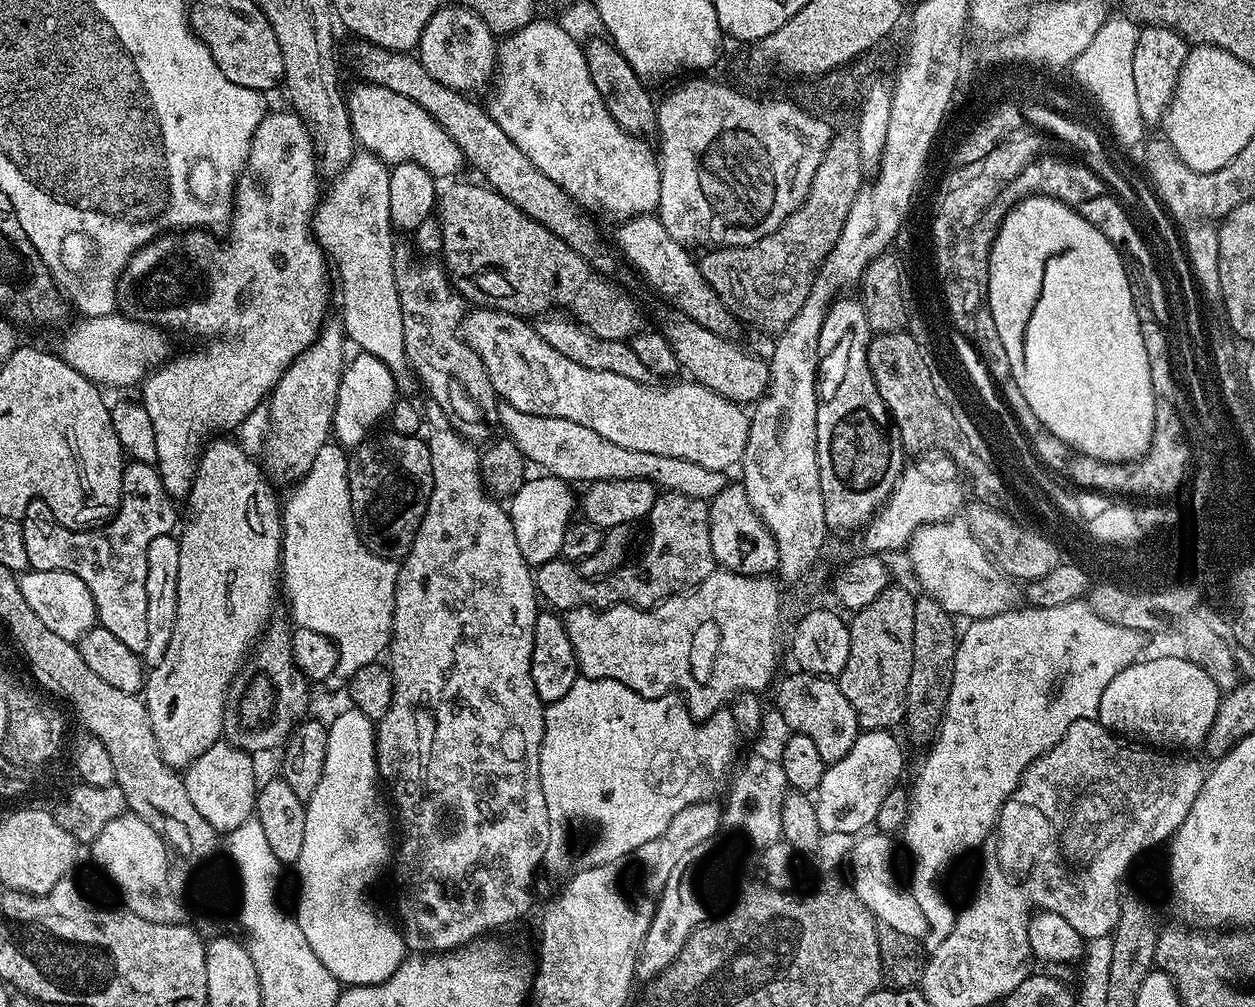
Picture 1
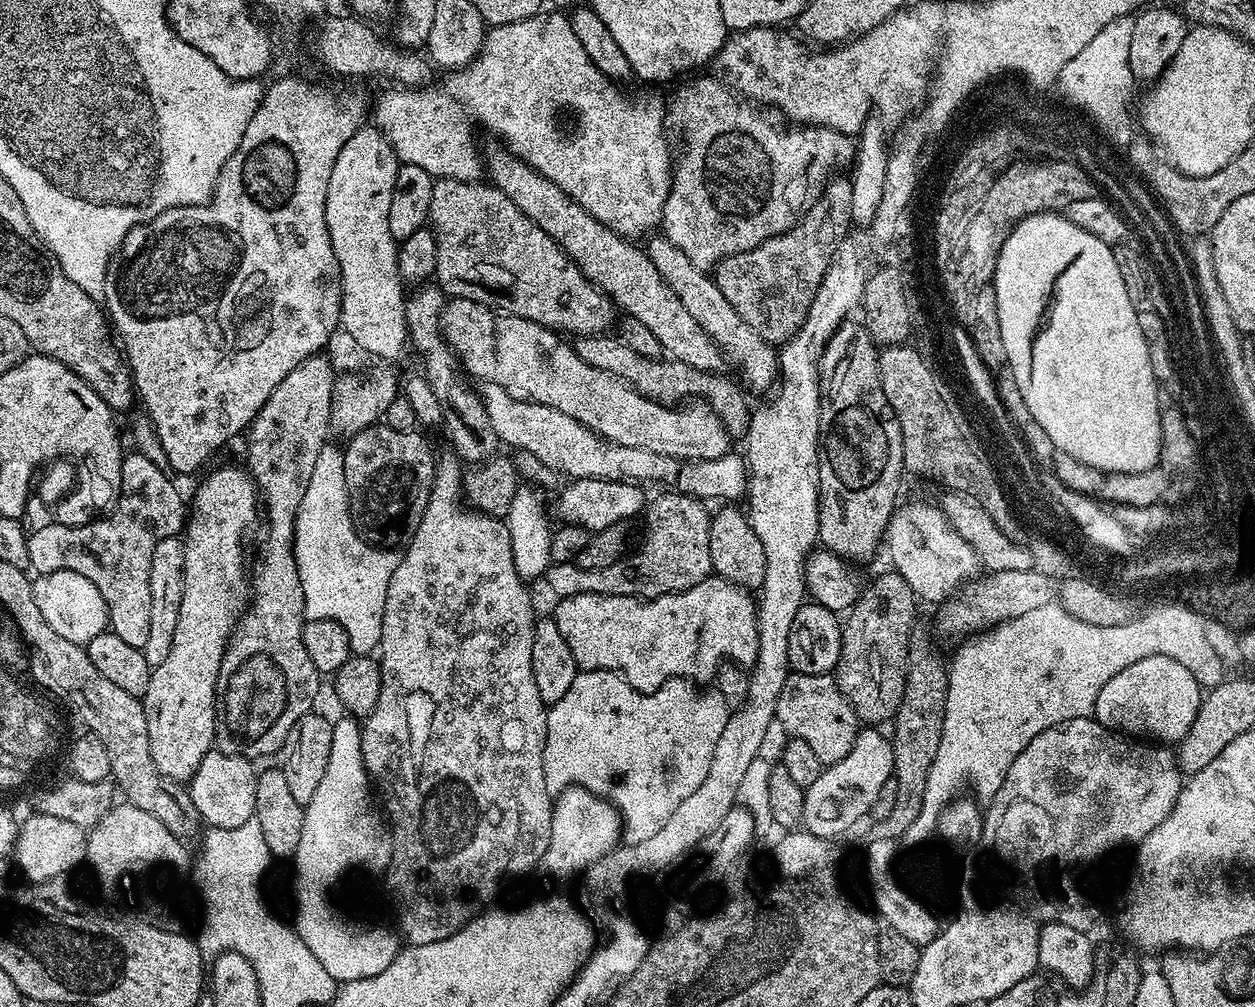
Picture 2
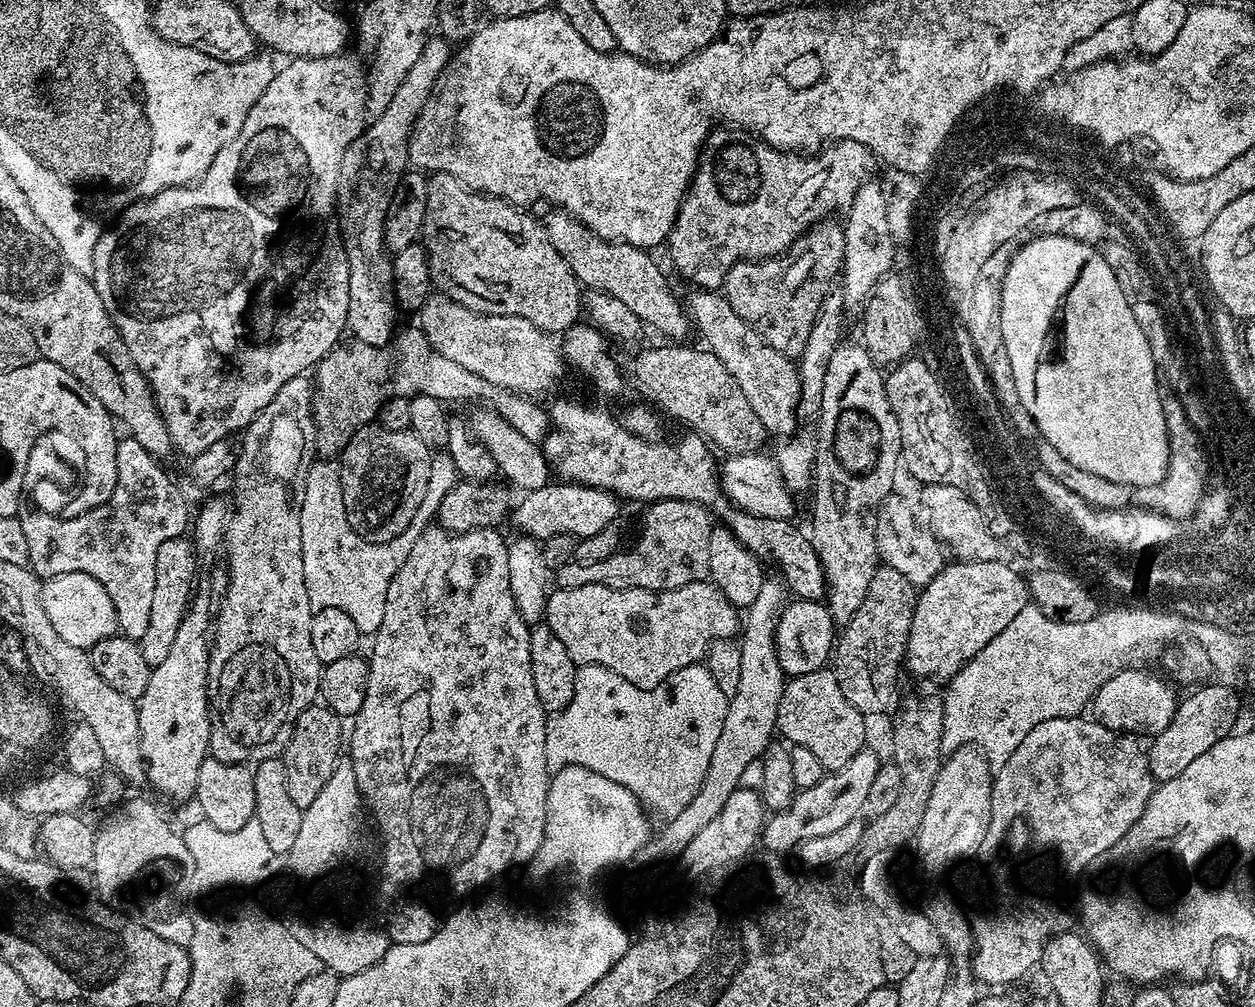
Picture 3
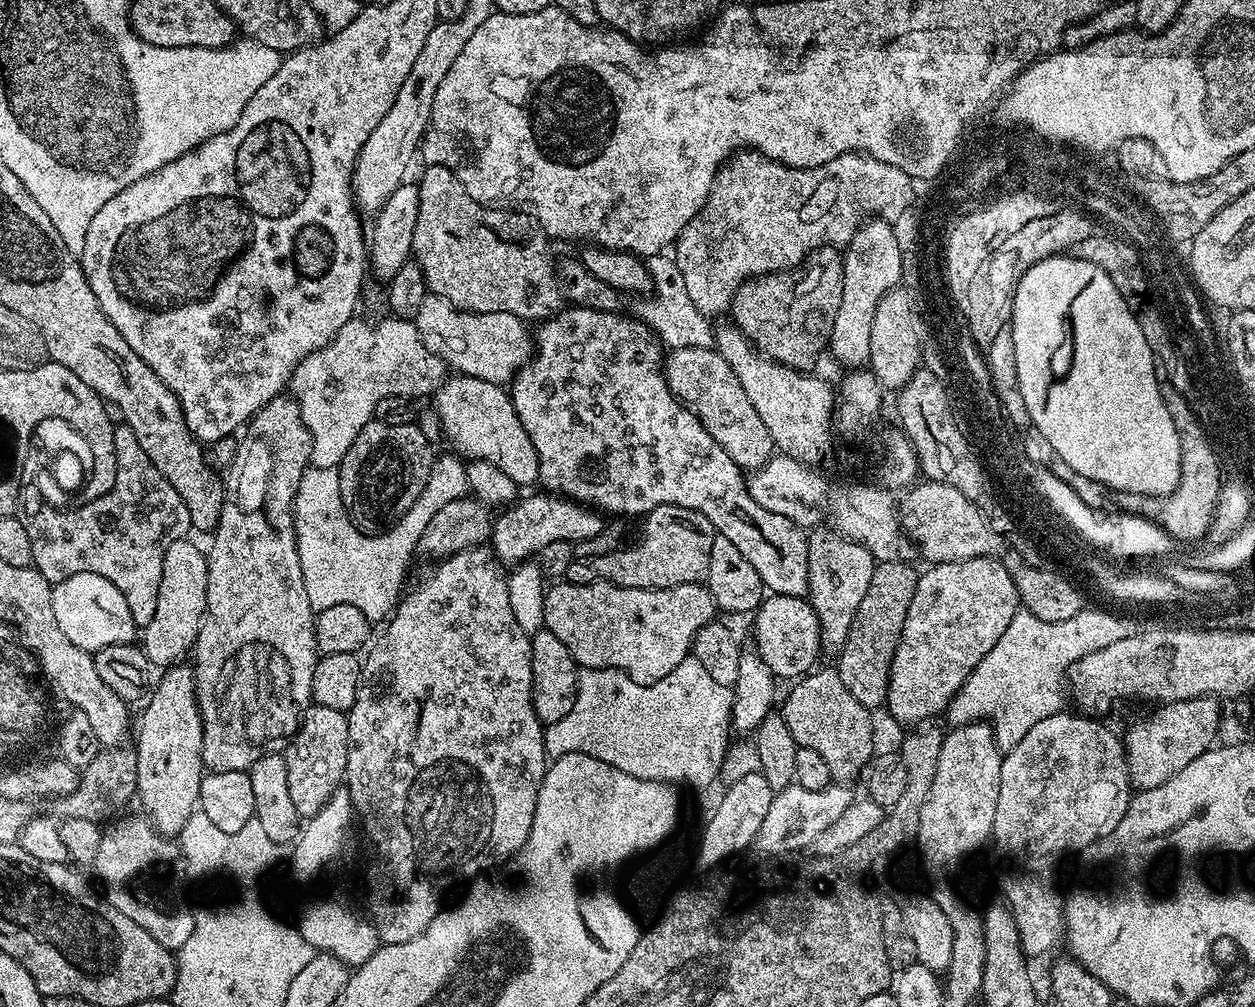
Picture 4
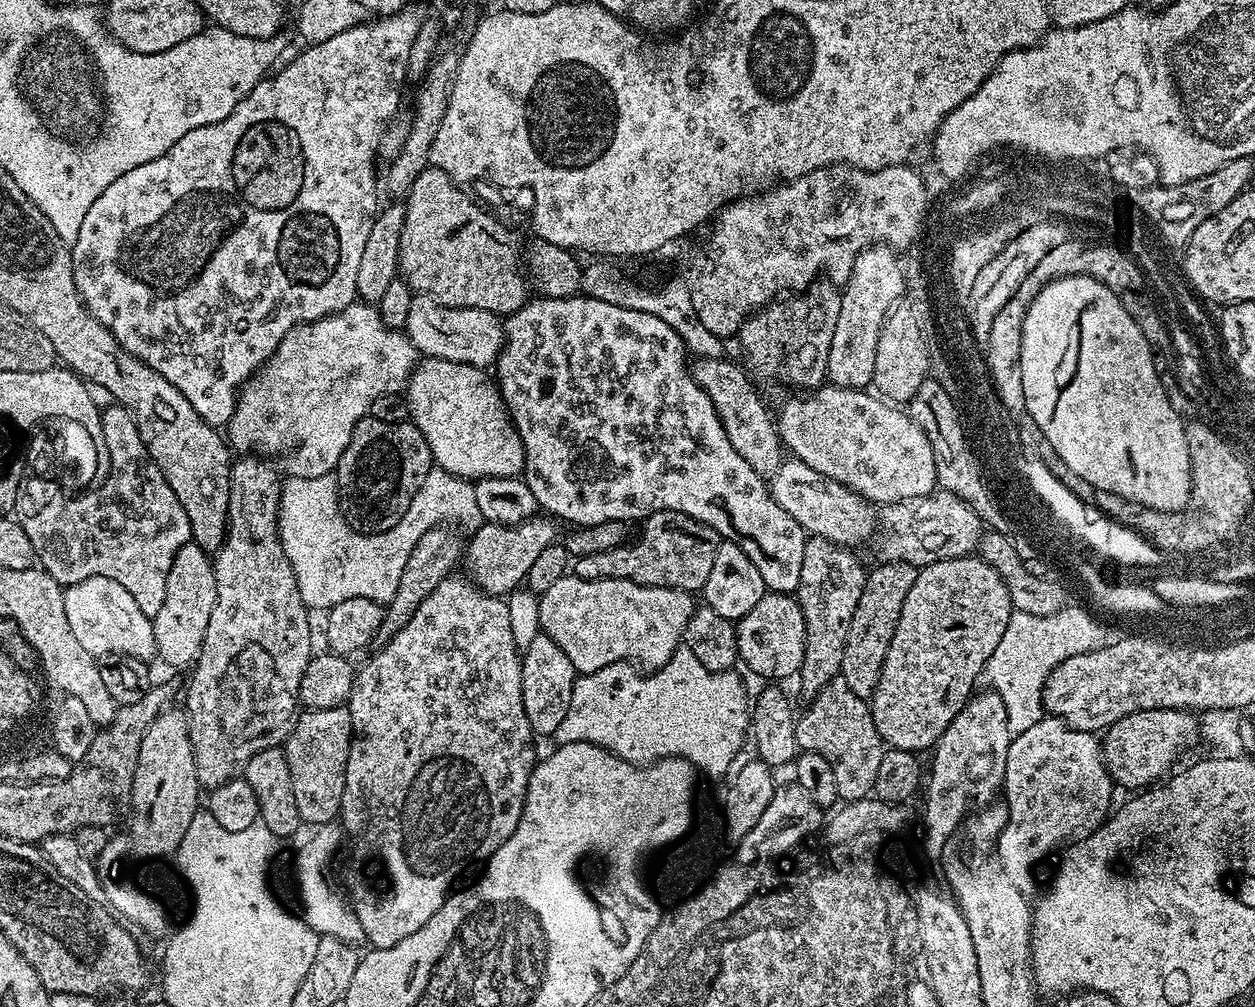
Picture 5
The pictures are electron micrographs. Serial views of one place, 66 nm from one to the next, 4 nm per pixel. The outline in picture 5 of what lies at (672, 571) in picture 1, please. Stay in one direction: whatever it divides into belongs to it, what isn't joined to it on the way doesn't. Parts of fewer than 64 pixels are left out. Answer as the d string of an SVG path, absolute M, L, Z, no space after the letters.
M656 512L641 528L636 541L602 554L575 557L574 574L583 580L632 580L642 586L677 588L693 594L704 589L722 539L713 528L681 512Z

